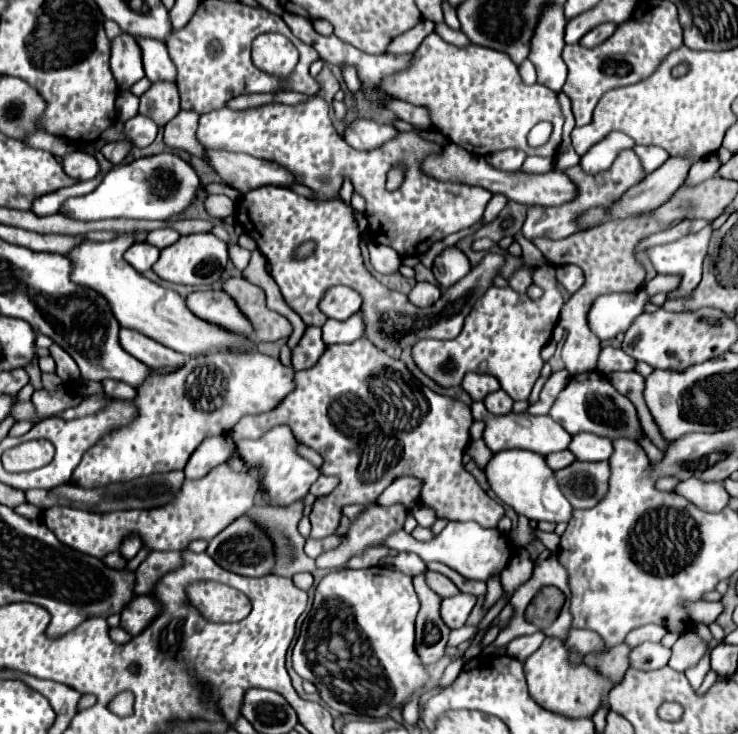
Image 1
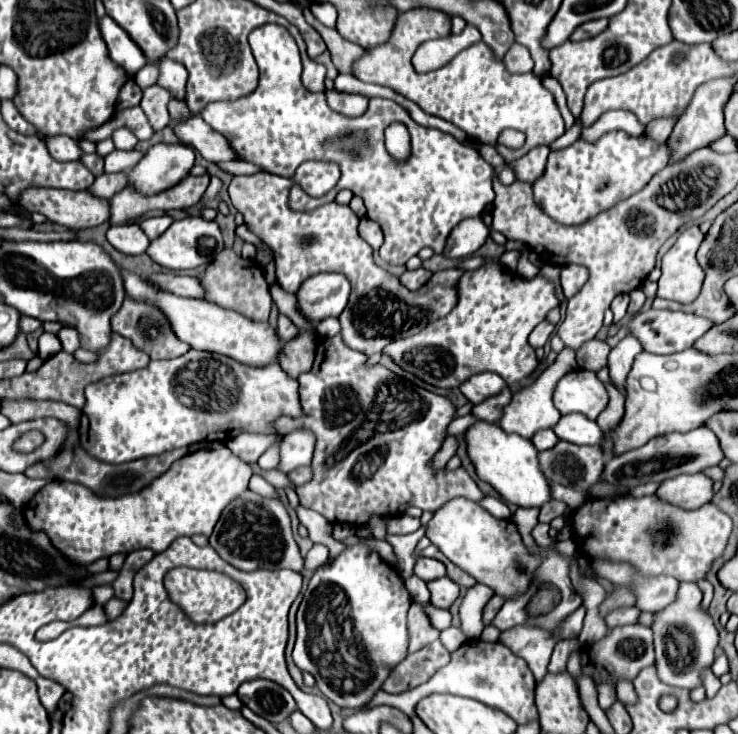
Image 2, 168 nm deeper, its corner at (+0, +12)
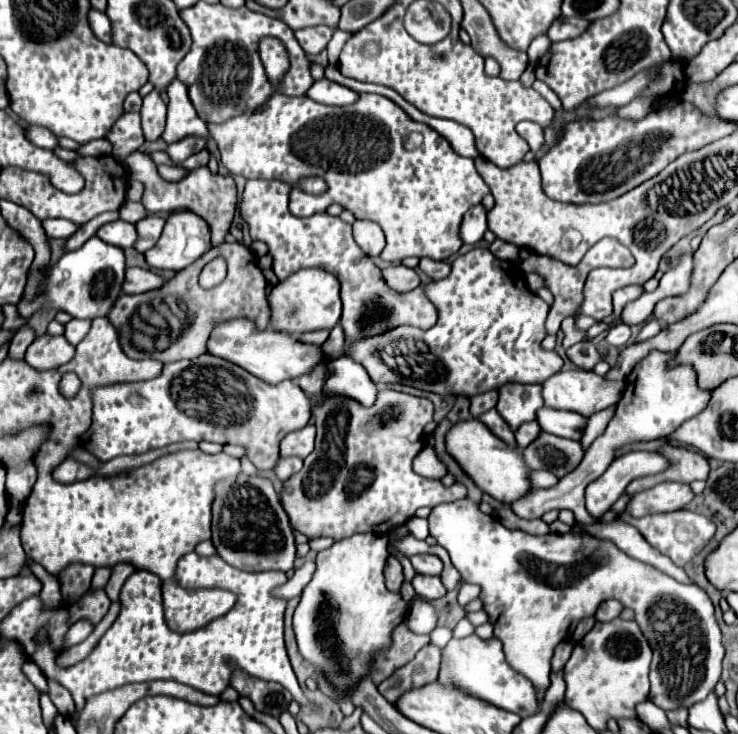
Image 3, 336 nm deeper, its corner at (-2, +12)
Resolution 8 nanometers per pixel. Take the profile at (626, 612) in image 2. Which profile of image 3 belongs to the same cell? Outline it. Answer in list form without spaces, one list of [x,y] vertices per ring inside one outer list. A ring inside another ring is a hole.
[[[606,600],[598,606],[594,618],[600,620],[600,622],[610,622],[614,620],[618,614],[622,612],[622,604],[618,604],[618,600]]]

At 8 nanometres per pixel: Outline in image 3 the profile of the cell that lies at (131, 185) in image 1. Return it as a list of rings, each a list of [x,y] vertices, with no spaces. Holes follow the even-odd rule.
[[[186,136],[186,138],[182,138],[182,140],[174,142],[174,144],[170,144],[166,152],[170,154],[170,158],[172,158],[174,162],[182,162],[182,160],[186,160],[188,156],[192,156],[192,154],[204,150],[204,148],[206,148],[206,138]]]

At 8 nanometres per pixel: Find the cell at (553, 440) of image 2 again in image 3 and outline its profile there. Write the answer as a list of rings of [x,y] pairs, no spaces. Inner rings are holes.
[[[528,422],[528,424],[522,424],[516,432],[516,442],[518,442],[518,448],[526,448],[538,434],[540,434],[540,428],[536,422]]]

